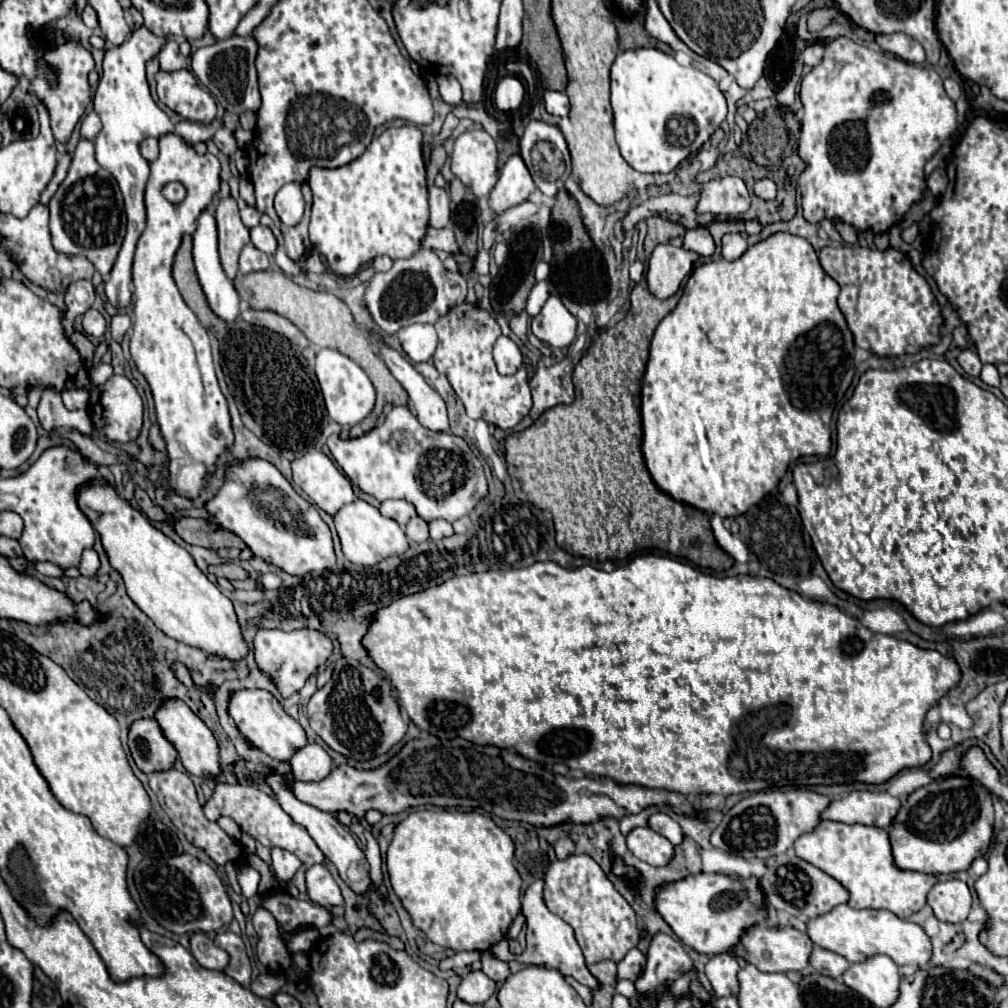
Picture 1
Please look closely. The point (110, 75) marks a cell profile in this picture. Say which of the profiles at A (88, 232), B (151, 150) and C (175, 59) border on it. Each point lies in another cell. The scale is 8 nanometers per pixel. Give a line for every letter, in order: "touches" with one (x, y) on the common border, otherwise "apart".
A: touches (123, 203)
B: touches (140, 150)
C: touches (162, 48)

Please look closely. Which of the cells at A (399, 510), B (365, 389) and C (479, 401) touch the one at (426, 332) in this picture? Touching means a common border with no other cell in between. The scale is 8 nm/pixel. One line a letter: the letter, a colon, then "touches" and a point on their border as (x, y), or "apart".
A: apart
B: apart
C: touches (437, 341)

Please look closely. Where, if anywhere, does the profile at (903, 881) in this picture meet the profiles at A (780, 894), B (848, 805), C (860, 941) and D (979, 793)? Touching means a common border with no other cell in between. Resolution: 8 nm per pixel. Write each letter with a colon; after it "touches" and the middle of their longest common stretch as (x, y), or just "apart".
A: touches (823, 872)
B: touches (854, 824)
C: touches (879, 909)
D: touches (900, 868)

